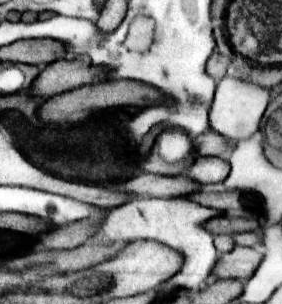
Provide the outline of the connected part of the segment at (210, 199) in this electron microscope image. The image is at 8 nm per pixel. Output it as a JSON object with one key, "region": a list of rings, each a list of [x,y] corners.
{"region":[[[198,191],[196,195],[188,195],[188,199],[196,199],[198,203],[214,207],[218,211],[230,211],[240,207],[240,191],[224,191],[224,193]]]}

